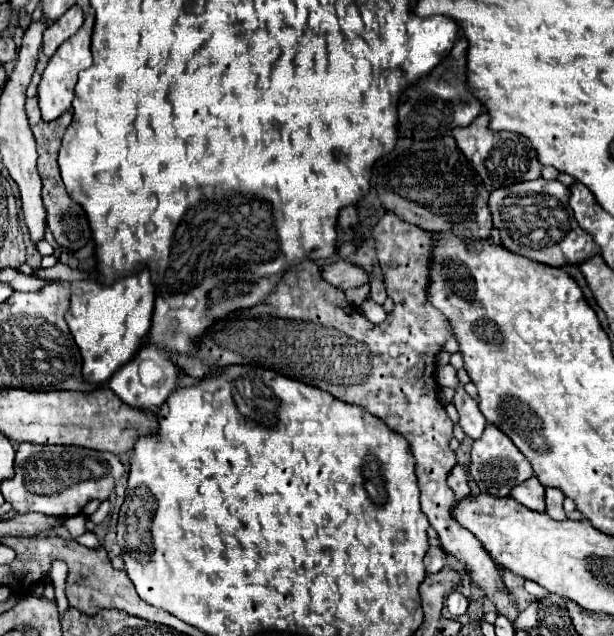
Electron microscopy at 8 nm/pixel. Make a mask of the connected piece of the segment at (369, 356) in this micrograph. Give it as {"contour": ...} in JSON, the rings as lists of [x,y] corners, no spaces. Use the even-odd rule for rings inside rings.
{"contour":[[[392,212],[382,216],[374,226],[373,236],[387,294],[396,304],[394,312],[388,314],[382,324],[368,322],[358,308],[348,304],[340,288],[332,288],[322,280],[318,264],[304,260],[286,270],[280,284],[276,284],[266,300],[228,314],[228,318],[218,320],[212,330],[208,328],[202,334],[196,344],[196,364],[202,360],[202,366],[194,370],[190,360],[178,360],[178,364],[184,374],[194,378],[210,376],[226,368],[226,364],[260,364],[298,382],[328,390],[340,400],[358,404],[384,420],[410,442],[416,458],[422,512],[438,530],[444,550],[468,568],[472,582],[484,588],[500,614],[508,620],[516,620],[516,600],[508,594],[492,558],[484,552],[480,540],[452,516],[456,498],[446,478],[456,466],[456,456],[448,448],[454,424],[438,398],[438,384],[434,378],[436,354],[452,332],[444,316],[428,304],[426,296],[428,260],[432,256],[434,238],[430,232],[400,220]]]}

